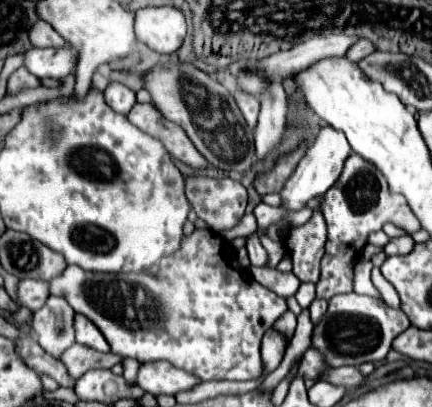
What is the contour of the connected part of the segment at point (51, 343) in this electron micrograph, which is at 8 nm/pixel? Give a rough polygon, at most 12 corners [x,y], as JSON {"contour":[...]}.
{"contour":[[49,297],[33,313],[39,345],[59,357],[75,343],[75,311]]}

